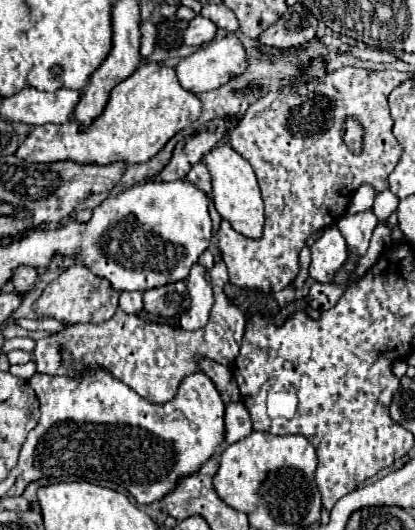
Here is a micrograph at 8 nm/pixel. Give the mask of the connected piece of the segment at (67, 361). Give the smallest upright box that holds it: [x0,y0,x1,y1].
[34,262,246,404]

